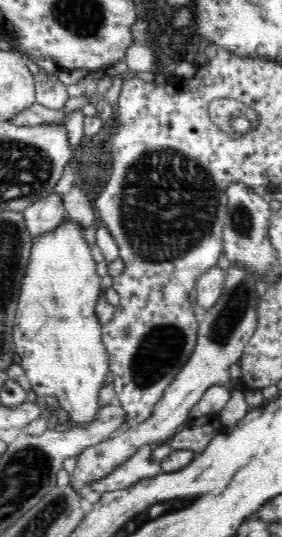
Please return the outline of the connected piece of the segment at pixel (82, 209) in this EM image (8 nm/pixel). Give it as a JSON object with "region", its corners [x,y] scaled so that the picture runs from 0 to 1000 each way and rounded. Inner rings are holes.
{"region":[[[262,343],[248,356],[216,367],[216,376],[230,393],[262,415],[287,419],[312,460],[333,464],[340,449],[340,428],[351,423],[348,408],[330,399],[319,371],[298,358]]]}

